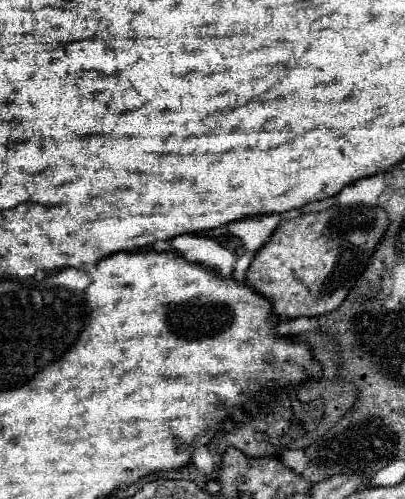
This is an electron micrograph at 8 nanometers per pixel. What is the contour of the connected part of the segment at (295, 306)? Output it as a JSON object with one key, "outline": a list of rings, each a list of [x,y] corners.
{"outline":[[[366,205],[330,207],[320,213],[302,213],[294,219],[282,221],[280,227],[272,233],[270,241],[252,259],[252,265],[246,273],[246,285],[250,285],[256,293],[262,293],[262,297],[272,303],[272,313],[280,319],[326,315],[334,311],[352,289],[358,273],[362,273],[366,261],[374,253],[378,237],[382,237],[382,233],[386,231],[386,221],[388,217],[380,207]]]}

